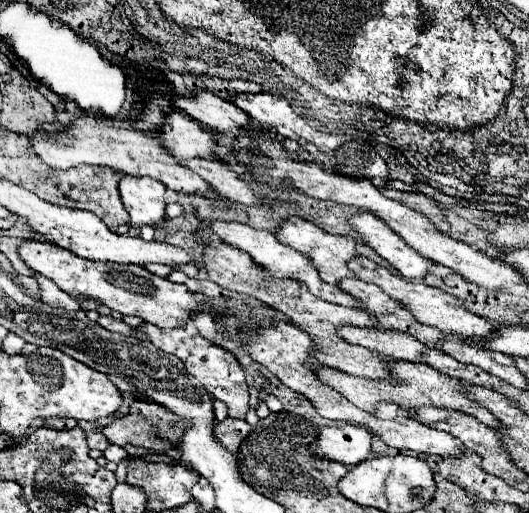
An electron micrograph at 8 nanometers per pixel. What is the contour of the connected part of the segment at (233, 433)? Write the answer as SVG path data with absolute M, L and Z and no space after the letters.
M225 418L223 422L219 422L214 426L214 436L217 440L227 446L231 452L239 450L239 444L243 442L243 438L251 432L251 426L245 420L237 420L237 418Z

